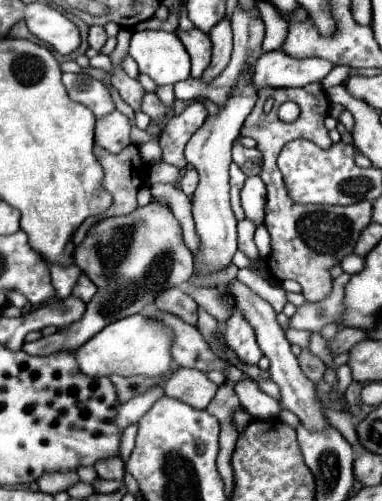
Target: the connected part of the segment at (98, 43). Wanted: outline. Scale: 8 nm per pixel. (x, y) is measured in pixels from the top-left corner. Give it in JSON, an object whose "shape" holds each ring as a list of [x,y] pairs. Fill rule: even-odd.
{"shape":[[[91,26],[89,28],[89,46],[95,50],[101,50],[103,44],[107,42],[107,34],[101,26]]]}

